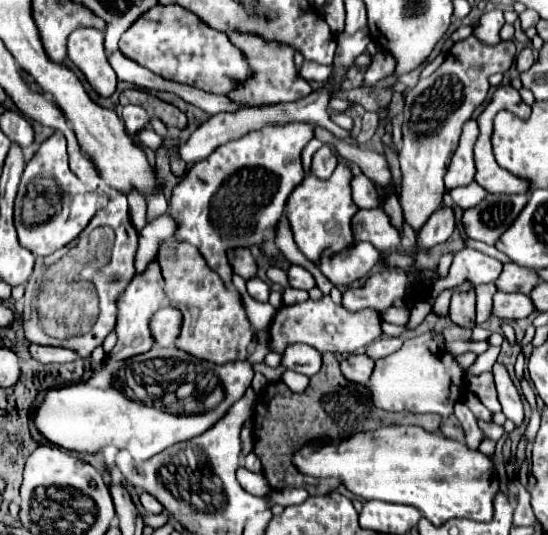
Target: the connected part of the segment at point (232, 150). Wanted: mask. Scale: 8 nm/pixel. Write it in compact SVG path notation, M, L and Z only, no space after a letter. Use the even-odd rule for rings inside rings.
M303 122L251 130L251 134L225 142L209 158L193 164L185 178L173 188L169 200L169 214L177 222L173 238L193 244L227 288L233 288L227 250L241 246L261 248L275 238L285 202L293 188L305 178L301 150L311 138L313 126Z

